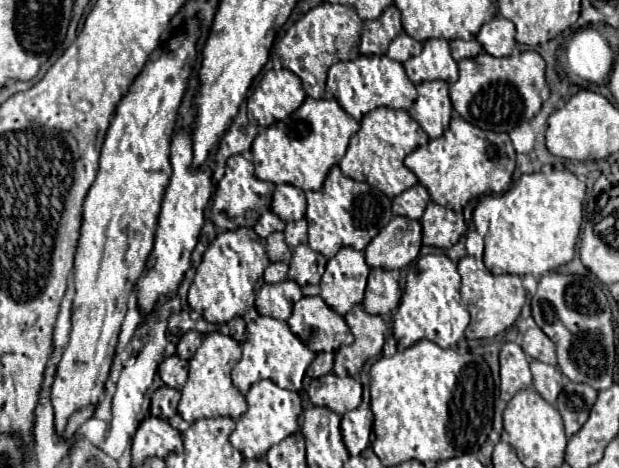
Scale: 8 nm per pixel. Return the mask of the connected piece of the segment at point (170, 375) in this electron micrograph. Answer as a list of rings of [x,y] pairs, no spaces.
[[[169,356],[169,358],[165,358],[159,364],[159,376],[161,376],[161,380],[169,388],[175,388],[175,390],[181,390],[185,386],[185,382],[187,382],[187,370],[189,370],[187,360],[181,360],[179,356]]]

